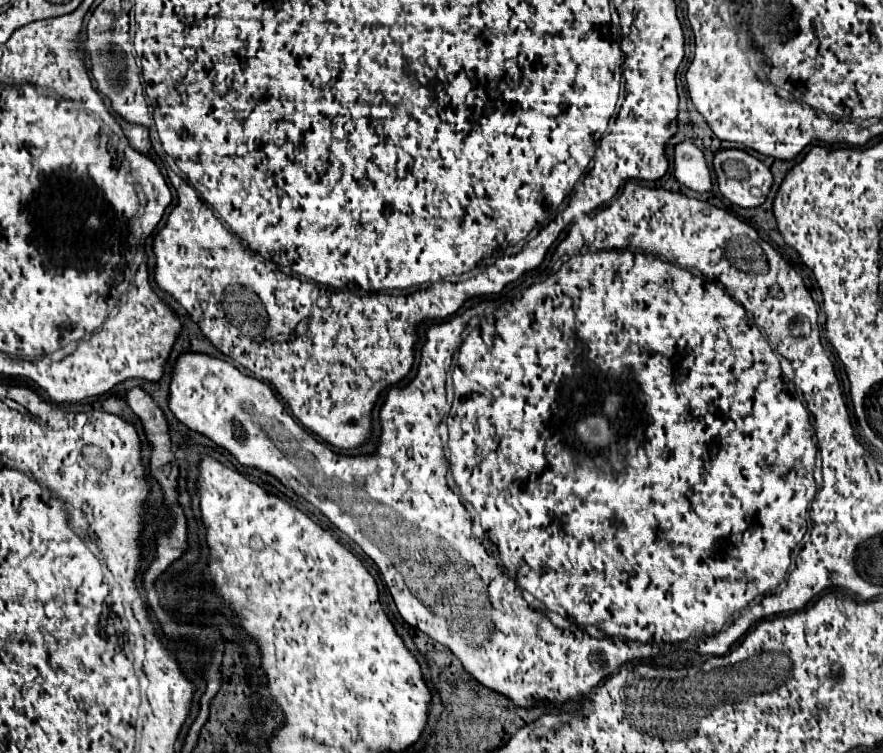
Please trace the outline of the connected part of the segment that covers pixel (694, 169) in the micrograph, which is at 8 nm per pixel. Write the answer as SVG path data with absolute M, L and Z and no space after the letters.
M683 141L675 147L675 177L693 191L711 191L711 171L705 163L705 155L691 141Z

